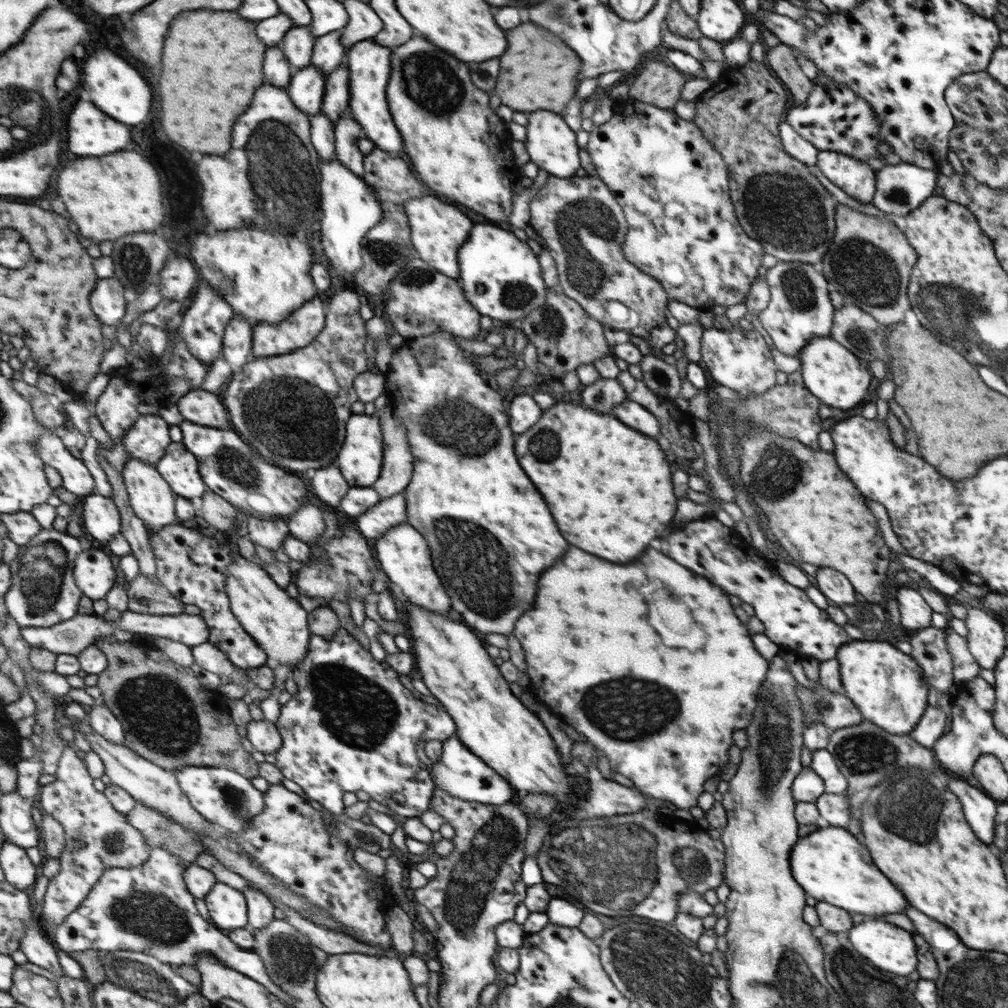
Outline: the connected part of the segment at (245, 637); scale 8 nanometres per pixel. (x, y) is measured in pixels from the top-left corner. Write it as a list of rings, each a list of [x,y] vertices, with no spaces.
[[[180,522],[174,525],[163,527],[153,537],[150,537],[150,542],[155,552],[156,562],[158,566],[158,578],[171,590],[171,594],[177,600],[183,600],[185,604],[194,604],[200,609],[200,615],[203,620],[208,624],[211,630],[209,642],[213,646],[217,646],[222,650],[232,663],[235,663],[241,669],[259,668],[267,664],[268,653],[261,644],[243,628],[239,619],[232,611],[231,599],[229,598],[226,588],[227,584],[227,568],[237,560],[236,549],[230,548],[225,542],[215,540],[215,536],[205,536],[195,529],[186,528]]]

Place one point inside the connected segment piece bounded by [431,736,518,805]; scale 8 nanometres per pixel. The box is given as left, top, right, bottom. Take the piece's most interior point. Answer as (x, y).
(461, 774)

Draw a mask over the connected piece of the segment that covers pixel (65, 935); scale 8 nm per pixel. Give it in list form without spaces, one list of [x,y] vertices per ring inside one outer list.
[[[157,846],[152,849],[147,863],[105,871],[84,903],[57,927],[54,933],[56,944],[67,953],[91,948],[108,952],[146,952],[176,970],[181,965],[194,966],[197,955],[209,953],[229,968],[260,982],[269,992],[292,1006],[293,997],[271,979],[263,957],[255,949],[242,949],[226,931],[199,914],[195,896],[185,880],[185,869],[189,867],[191,864],[181,860],[181,856]]]

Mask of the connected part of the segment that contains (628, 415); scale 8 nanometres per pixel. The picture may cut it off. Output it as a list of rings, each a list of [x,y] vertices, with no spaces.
[[[626,398],[612,412],[613,416],[621,416],[621,420],[629,424],[629,428],[637,428],[637,432],[645,432],[645,436],[649,438],[655,438],[659,434],[660,421],[636,401]]]

